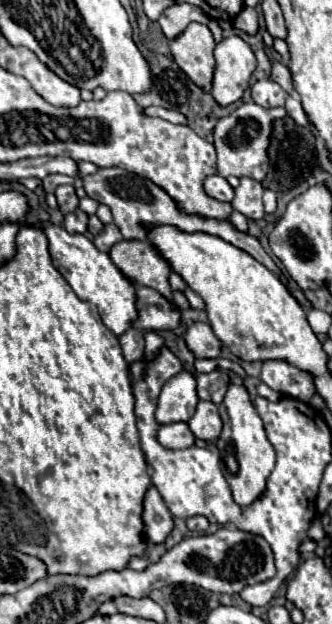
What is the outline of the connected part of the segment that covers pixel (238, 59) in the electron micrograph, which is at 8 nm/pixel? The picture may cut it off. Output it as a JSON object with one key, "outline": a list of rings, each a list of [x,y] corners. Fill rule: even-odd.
{"outline":[[[229,36],[215,46],[215,60],[217,68],[211,96],[219,106],[239,102],[257,66],[253,50],[239,36]]]}

